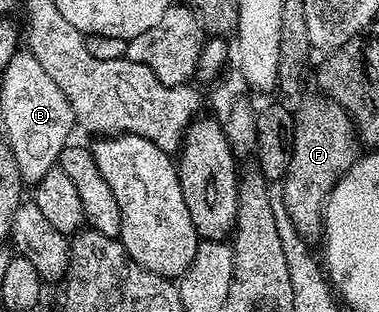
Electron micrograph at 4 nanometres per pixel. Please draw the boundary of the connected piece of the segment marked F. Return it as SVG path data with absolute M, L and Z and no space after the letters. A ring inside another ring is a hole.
M317 94L314 100L306 99L296 109L295 117L291 164L279 191L286 200L287 214L298 234L304 238L320 237L323 232L325 199L342 174L351 170L359 158L359 137L349 113L321 94Z

